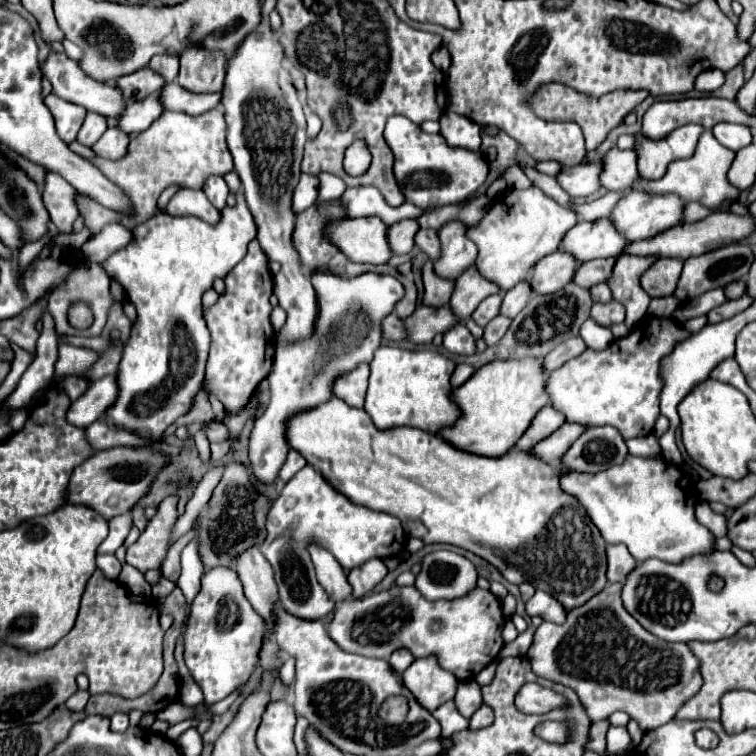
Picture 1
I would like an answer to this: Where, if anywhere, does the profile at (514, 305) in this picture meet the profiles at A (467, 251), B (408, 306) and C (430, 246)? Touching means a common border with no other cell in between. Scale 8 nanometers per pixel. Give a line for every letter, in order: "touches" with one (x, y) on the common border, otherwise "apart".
A: apart
B: apart
C: apart

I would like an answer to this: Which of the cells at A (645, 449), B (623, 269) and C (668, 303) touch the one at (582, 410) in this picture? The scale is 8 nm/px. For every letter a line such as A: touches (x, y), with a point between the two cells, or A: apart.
A: touches (639, 436)
B: touches (637, 323)
C: touches (658, 317)

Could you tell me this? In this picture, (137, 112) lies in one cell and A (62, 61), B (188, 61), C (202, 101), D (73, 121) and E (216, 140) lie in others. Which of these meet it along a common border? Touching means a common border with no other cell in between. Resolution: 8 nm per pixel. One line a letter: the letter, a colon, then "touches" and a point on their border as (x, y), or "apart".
A: touches (123, 111)
B: apart
C: touches (160, 101)
D: apart
E: touches (149, 125)

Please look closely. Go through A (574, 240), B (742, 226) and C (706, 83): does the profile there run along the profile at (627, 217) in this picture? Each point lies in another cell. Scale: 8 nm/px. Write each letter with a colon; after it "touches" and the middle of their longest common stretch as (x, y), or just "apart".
A: touches (617, 229)
B: touches (654, 234)
C: apart

